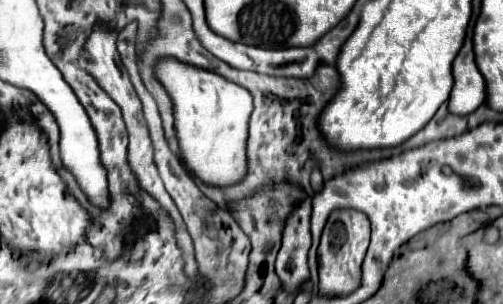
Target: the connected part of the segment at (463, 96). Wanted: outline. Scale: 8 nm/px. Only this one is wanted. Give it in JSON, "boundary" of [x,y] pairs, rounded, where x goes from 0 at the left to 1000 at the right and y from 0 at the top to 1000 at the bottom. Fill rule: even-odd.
{"boundary":[[[922,132],[915,171],[907,178],[899,204],[899,250],[903,289],[891,322],[895,368],[903,368],[903,382],[926,382],[954,355],[966,322],[966,283],[958,243],[942,211],[938,132]]]}

